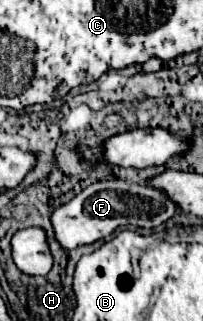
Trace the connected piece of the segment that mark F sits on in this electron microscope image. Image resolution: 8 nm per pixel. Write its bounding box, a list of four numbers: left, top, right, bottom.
[52,179,182,249]

